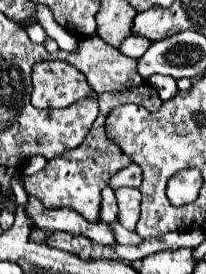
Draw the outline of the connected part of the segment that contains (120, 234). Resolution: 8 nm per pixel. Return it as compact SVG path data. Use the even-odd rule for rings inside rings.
M115 223L113 227L115 227L115 239L121 245L133 245L135 247L135 245L139 245L143 241L135 231L127 231L125 227L121 227L121 223Z

